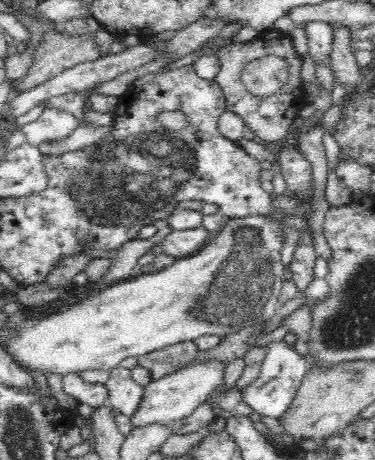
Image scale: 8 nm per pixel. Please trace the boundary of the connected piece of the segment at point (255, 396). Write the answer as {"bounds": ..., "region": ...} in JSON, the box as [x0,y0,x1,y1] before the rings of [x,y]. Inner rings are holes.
{"bounds":[242,340,313,420],"region":[[[283,340],[270,343],[267,347],[261,373],[252,384],[242,389],[242,401],[249,405],[255,413],[280,420],[295,399],[303,378],[311,370],[313,364]]]}

